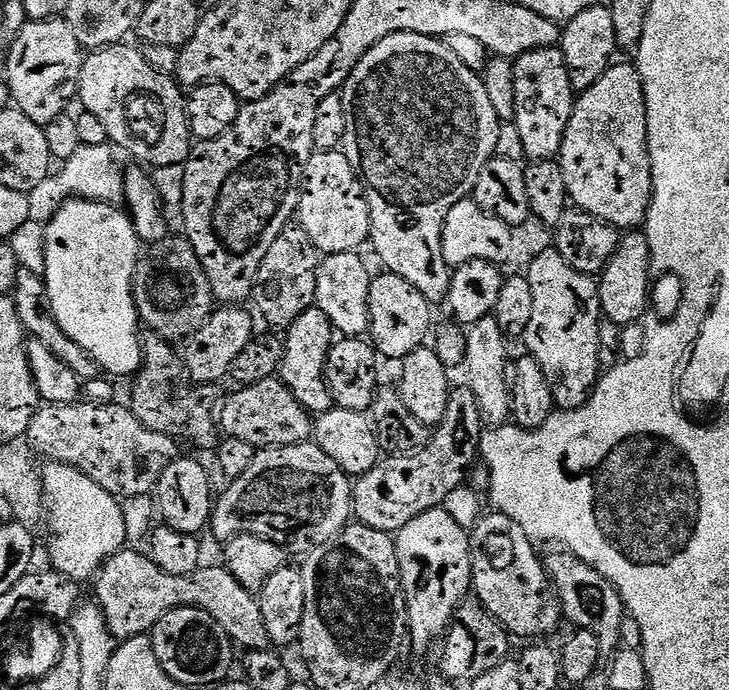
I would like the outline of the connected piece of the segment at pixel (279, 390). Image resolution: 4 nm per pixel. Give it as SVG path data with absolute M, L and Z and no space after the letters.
M279 378L260 381L241 387L232 397L223 401L218 412L218 423L225 437L250 442L257 450L306 444L314 436L314 420L294 398L294 394Z

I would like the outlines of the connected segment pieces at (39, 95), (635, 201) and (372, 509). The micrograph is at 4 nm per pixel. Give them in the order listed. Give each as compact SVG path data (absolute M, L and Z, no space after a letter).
M33 20L11 41L8 49L6 83L10 100L15 107L24 111L41 126L54 122L69 111L68 103L77 99L80 91L80 75L86 52L81 48L74 30L70 30L67 20Z
M613 63L611 68L598 78L598 82L591 88L583 89L579 93L576 105L570 118L570 126L564 135L564 150L562 153L562 163L566 174L566 186L571 203L581 212L589 212L598 218L602 218L607 224L613 224L621 230L636 230L647 221L648 207L652 205L652 159L648 153L648 107L646 106L646 94L644 93L644 83L640 77L639 67L635 63L620 64Z
M466 386L452 393L448 414L433 431L432 440L414 456L392 456L389 464L381 462L374 470L355 481L352 489L354 516L359 523L379 532L395 534L418 514L441 507L454 490L465 487L472 463L481 455L480 441L486 425L480 418L478 398Z

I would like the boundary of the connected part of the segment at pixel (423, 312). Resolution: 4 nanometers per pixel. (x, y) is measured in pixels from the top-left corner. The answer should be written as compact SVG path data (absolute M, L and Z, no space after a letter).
M387 270L381 271L381 273L381 276L378 274L372 276L369 294L370 340L383 359L385 356L388 360L400 362L414 350L425 347L427 340L424 339L428 335L430 335L429 337L433 335L432 308L434 308L434 304L433 301L427 300L414 286L410 286L410 282L406 282L406 278Z

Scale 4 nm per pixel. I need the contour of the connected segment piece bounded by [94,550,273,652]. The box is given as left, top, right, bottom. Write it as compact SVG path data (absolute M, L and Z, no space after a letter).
M121 550L115 556L111 556L100 567L94 580L94 585L96 584L95 603L99 604L102 614L106 618L106 624L110 626L112 636L118 642L149 635L157 622L175 608L200 608L206 614L210 614L210 618L214 618L214 622L218 622L218 626L222 626L222 630L226 630L233 645L240 647L241 644L241 649L254 652L273 647L270 634L266 632L266 622L262 619L259 599L250 590L246 590L246 586L242 586L242 582L238 582L238 578L234 578L234 574L230 574L227 567L201 566L197 572L191 572L185 576L166 574L166 570L162 570L153 562L151 555L144 553L143 556L140 552L128 551Z

